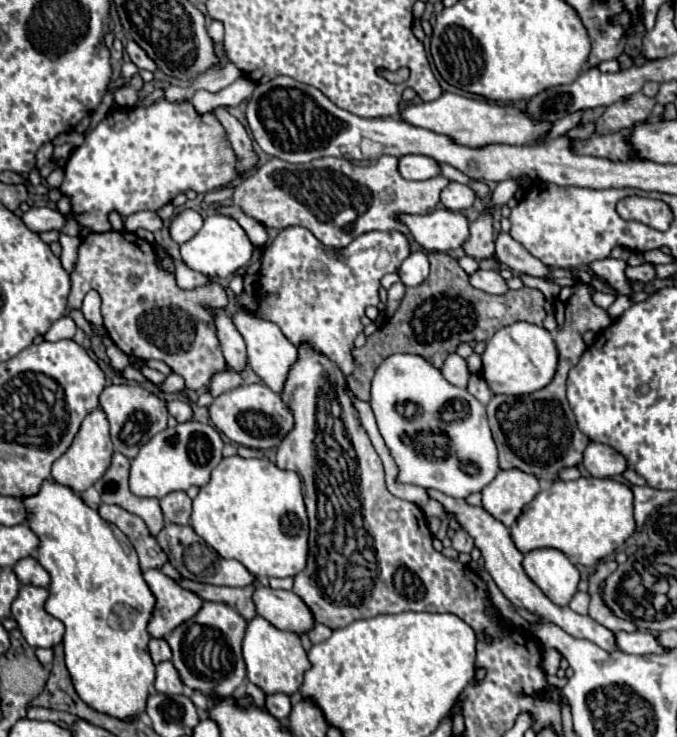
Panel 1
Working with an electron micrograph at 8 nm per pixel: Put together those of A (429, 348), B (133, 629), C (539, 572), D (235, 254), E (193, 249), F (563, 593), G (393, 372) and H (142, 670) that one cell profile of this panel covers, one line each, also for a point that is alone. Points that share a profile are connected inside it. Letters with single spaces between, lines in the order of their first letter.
A
B H
C F
D E
G

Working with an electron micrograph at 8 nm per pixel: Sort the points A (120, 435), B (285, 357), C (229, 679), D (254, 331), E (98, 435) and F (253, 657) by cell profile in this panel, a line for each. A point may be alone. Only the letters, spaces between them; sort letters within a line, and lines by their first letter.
A
B D
C
E
F

